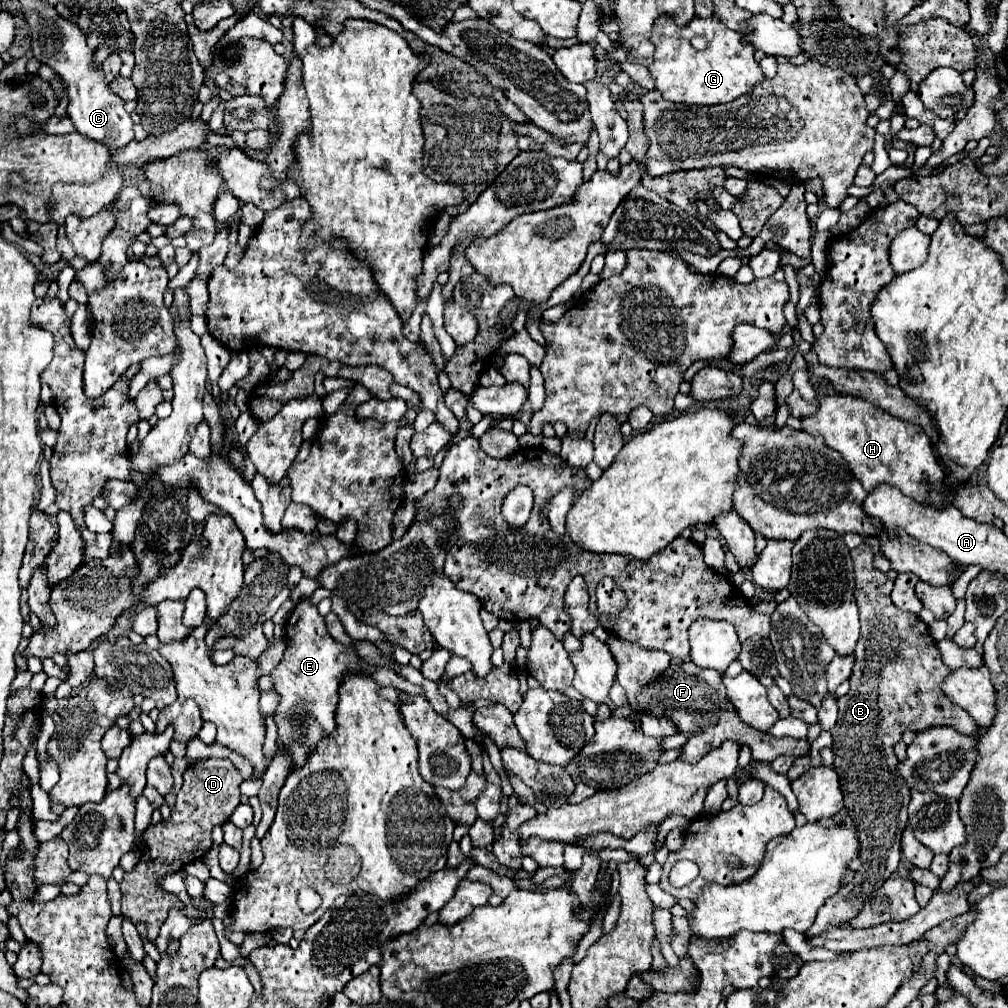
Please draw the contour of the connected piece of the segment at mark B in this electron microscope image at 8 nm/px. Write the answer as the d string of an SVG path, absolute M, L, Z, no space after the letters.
M860 544L850 550L854 564L854 596L860 608L862 632L854 652L854 670L850 676L850 692L838 698L838 722L830 730L834 742L834 770L844 794L844 812L852 818L860 842L862 868L854 880L842 886L818 910L816 922L806 936L818 936L824 930L848 922L862 910L866 898L892 876L900 862L900 840L906 828L906 808L910 802L910 788L898 774L898 758L892 748L906 730L922 732L930 726L952 726L962 734L976 730L976 722L968 712L950 704L942 696L940 684L950 674L938 656L936 640L930 636L928 626L914 614L902 612L890 600L892 580L878 572L872 564L874 550Z

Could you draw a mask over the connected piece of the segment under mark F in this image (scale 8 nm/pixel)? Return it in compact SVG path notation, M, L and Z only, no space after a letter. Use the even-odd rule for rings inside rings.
M682 662L680 666L668 670L658 682L650 684L650 688L642 690L642 696L638 698L644 708L648 708L650 716L656 718L672 718L676 724L680 724L682 732L696 730L696 726L702 726L700 734L694 734L688 744L682 746L682 760L698 760L702 754L710 752L710 748L718 748L724 740L732 740L738 744L746 744L752 750L752 758L756 762L772 762L778 756L808 756L810 754L810 744L808 740L796 740L796 738L774 738L766 732L754 730L742 720L738 720L738 714L734 712L734 706L726 700L720 674L716 670L706 670L698 668L694 662ZM696 712L696 716L694 716Z

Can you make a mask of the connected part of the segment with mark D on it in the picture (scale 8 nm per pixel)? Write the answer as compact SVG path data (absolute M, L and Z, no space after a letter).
M208 758L190 764L190 770L184 772L184 784L176 794L176 804L172 806L172 814L168 820L162 820L150 826L144 834L144 858L140 864L124 876L119 884L122 890L122 916L128 918L134 926L138 922L146 924L148 940L152 942L168 912L172 908L180 908L182 902L160 888L158 880L178 872L182 866L202 858L212 848L212 828L216 824L228 822L234 808L240 804L240 782L242 776L228 760Z

